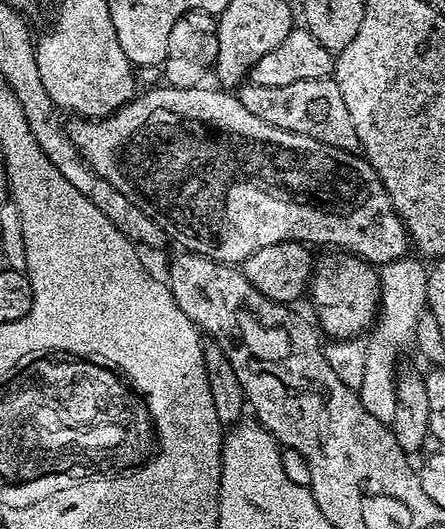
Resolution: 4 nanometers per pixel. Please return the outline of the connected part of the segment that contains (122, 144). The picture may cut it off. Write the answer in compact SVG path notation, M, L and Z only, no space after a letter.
M167 84L157 85L155 88L141 93L128 102L121 110L106 118L85 118L83 116L73 117L72 123L67 123L66 133L78 153L87 160L90 168L102 176L102 180L110 180L114 188L118 188L124 196L130 199L137 208L146 212L152 219L164 229L169 239L177 238L185 251L201 254L212 258L215 262L225 264L243 264L258 248L270 248L270 244L282 244L283 242L326 242L330 248L341 248L343 251L355 254L363 258L373 267L383 268L389 262L397 262L399 258L405 257L410 250L410 235L408 227L404 225L403 219L397 212L388 190L382 184L378 172L371 166L368 159L351 150L339 150L330 144L322 144L310 136L302 136L298 132L286 132L286 128L278 128L274 124L266 124L266 120L258 120L246 104L240 102L235 93L224 88L207 90L207 85L199 86L170 86Z

